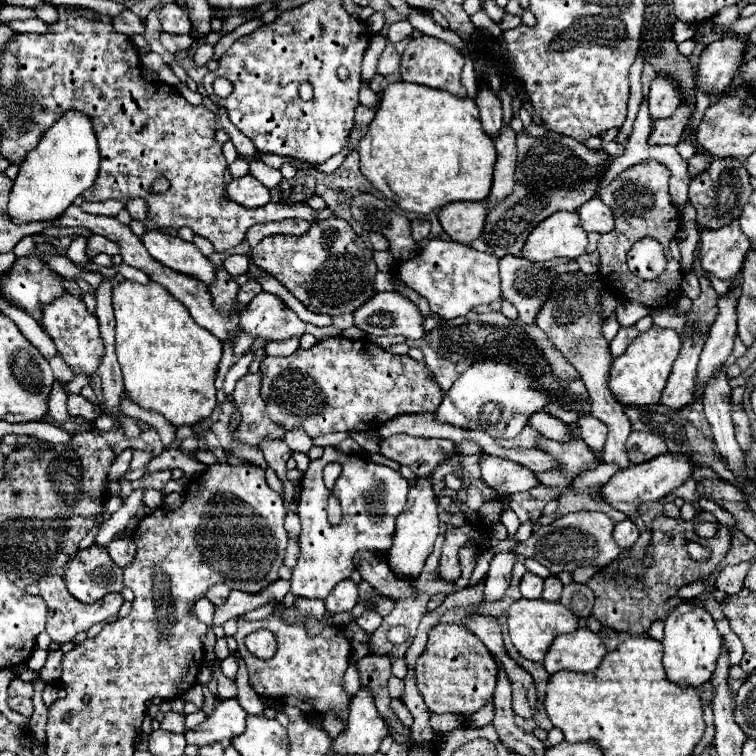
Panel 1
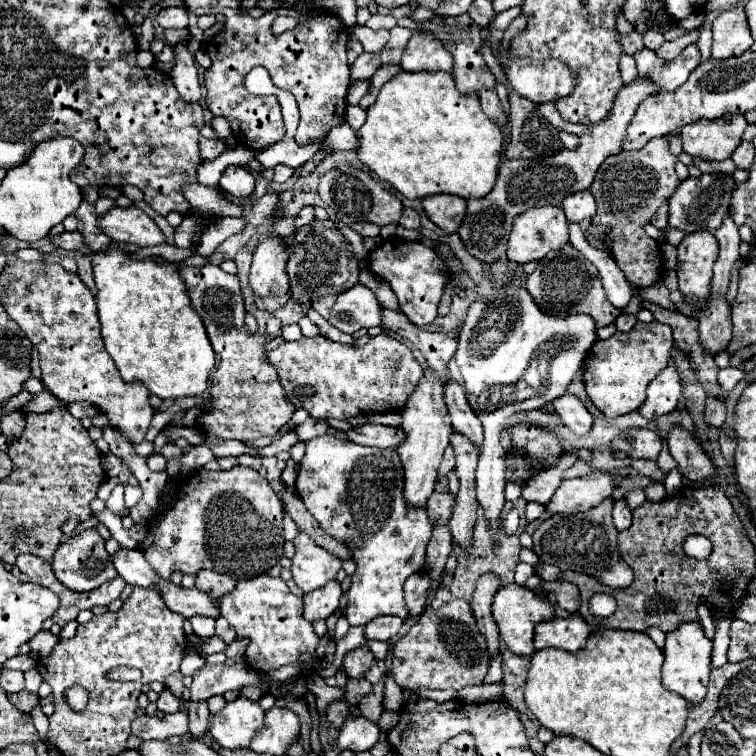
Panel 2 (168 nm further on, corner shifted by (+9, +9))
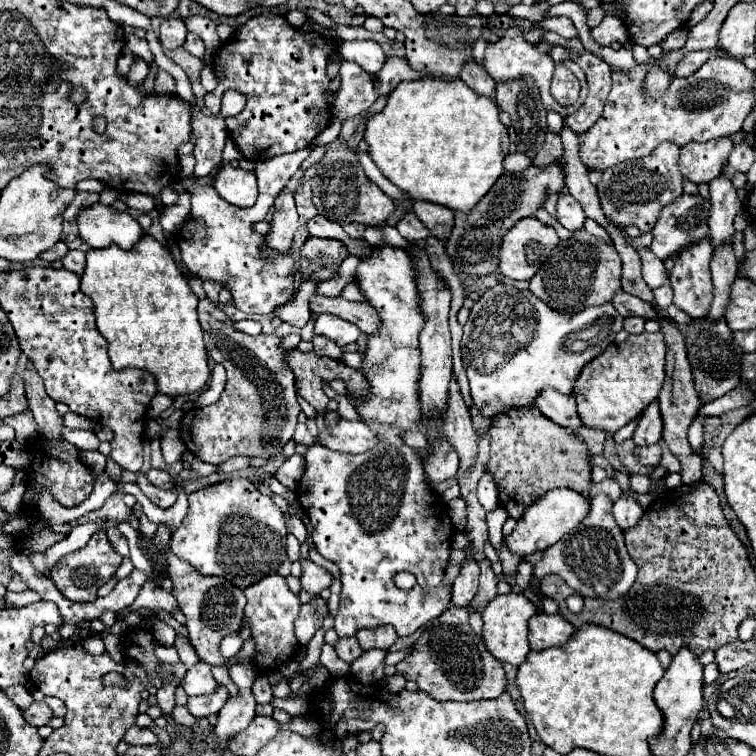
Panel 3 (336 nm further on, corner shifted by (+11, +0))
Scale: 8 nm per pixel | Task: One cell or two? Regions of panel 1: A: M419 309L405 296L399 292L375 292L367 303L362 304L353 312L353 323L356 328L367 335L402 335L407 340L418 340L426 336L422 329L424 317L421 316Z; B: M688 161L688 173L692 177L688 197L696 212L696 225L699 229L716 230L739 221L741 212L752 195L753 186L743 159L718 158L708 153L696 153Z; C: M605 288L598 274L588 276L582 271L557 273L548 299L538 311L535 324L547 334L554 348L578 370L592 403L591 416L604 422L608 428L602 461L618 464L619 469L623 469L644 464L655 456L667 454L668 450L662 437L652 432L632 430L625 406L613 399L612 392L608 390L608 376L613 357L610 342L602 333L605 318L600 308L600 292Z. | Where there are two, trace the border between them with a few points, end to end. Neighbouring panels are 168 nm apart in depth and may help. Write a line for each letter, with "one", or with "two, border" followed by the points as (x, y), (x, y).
A: one
B: two, border (714, 158), (704, 171), (692, 177)
C: two, border (632, 430), (624, 440), (625, 454), (631, 464)

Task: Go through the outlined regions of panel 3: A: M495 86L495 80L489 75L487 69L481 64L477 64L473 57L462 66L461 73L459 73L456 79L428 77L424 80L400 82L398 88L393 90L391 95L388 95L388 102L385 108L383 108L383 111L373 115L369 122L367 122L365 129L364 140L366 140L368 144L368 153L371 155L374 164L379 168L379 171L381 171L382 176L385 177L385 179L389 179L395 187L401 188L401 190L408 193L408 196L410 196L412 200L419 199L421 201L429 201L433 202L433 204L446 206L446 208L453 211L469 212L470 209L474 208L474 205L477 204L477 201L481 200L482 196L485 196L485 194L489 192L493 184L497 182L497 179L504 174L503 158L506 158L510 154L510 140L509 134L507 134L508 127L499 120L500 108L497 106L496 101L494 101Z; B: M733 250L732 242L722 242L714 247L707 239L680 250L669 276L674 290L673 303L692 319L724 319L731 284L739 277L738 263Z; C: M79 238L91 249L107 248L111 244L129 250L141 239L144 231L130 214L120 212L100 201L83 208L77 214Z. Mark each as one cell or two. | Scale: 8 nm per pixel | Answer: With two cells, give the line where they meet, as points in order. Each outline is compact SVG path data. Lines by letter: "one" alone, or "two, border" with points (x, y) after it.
A: two, border (458, 78), (476, 93), (488, 95), (493, 99)
B: two, border (714, 247), (709, 263), (713, 297), (708, 312), (705, 315), (706, 317)
C: one

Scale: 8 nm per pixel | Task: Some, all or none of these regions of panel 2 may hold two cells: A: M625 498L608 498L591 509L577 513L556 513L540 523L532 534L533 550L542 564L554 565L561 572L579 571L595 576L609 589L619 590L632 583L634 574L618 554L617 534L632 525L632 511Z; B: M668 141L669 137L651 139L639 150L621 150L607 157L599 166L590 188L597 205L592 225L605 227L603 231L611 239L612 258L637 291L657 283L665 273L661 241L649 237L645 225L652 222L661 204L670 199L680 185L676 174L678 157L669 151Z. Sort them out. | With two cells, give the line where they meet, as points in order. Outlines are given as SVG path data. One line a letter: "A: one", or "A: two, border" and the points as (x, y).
A: two, border (614, 500), (611, 520), (617, 532)
B: one

